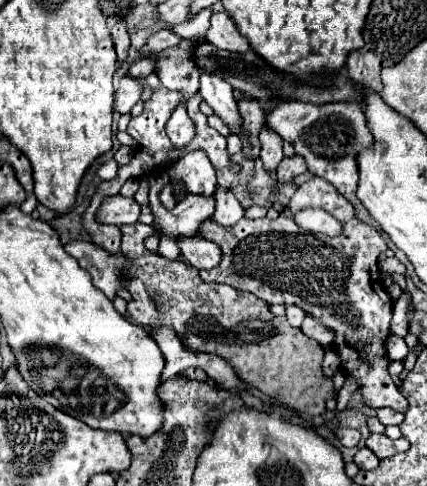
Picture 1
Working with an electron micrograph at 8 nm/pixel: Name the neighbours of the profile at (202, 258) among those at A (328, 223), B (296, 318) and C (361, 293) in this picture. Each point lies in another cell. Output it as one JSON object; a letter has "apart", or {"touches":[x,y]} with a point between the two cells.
{"A":"apart","B":"apart","C":{"touches":[213,267]}}

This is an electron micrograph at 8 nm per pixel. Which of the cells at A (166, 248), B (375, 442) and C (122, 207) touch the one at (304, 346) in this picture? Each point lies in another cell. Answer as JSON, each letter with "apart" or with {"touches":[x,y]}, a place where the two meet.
{"A":{"touches":[167,257]},"B":"apart","C":{"touches":[127,224]}}

